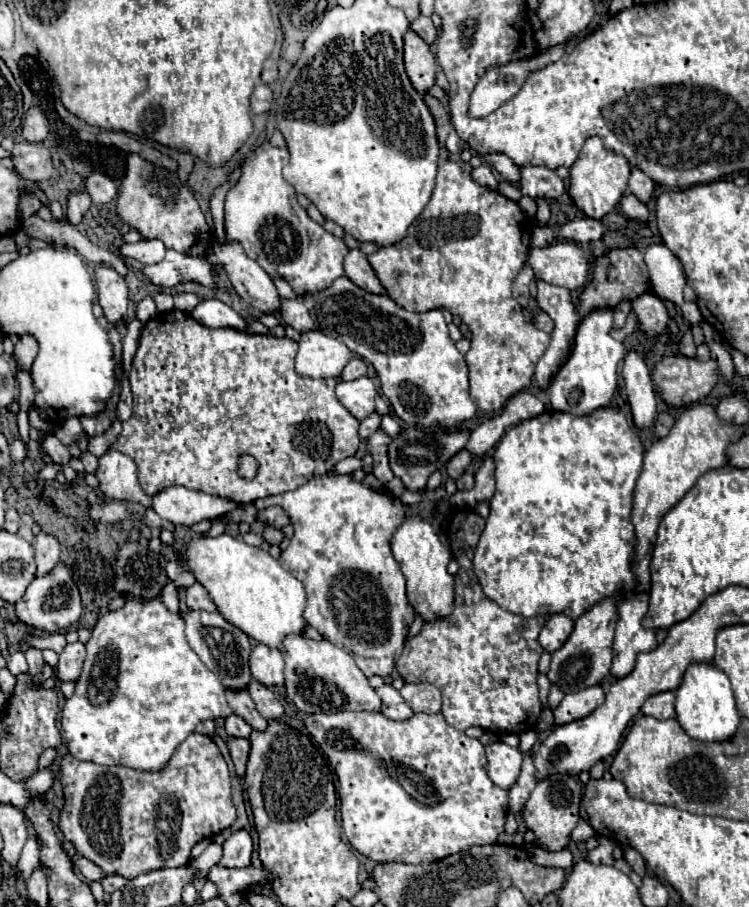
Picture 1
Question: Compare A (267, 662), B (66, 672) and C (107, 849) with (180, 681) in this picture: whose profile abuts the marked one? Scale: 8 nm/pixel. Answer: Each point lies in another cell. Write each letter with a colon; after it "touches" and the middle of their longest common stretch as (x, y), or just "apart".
A: apart
B: touches (83, 663)
C: touches (131, 767)

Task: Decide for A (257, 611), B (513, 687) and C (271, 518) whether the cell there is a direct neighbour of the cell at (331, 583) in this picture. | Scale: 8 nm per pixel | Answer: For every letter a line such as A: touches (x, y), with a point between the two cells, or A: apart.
A: touches (302, 585)
B: touches (401, 653)
C: touches (280, 507)

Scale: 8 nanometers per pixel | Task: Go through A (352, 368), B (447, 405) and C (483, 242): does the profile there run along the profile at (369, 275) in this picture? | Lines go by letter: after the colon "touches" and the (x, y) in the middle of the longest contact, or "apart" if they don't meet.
A: apart
B: touches (362, 288)
C: touches (377, 275)

